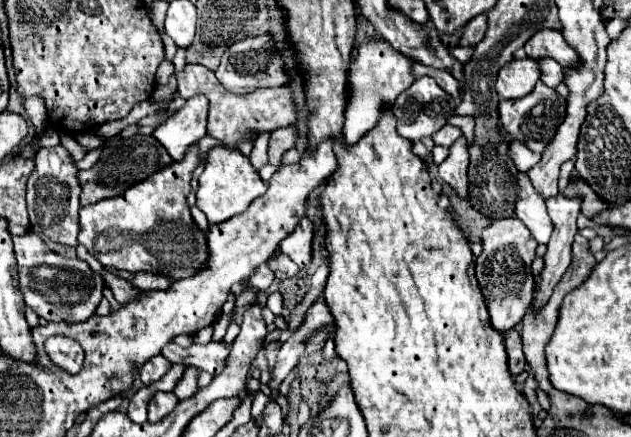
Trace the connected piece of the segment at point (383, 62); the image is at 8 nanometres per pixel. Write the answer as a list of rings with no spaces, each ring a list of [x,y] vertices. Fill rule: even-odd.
[[[374,35],[364,39],[350,67],[350,105],[346,109],[346,121],[342,129],[346,143],[356,143],[364,133],[368,133],[378,123],[384,103],[394,103],[394,99],[406,91],[410,83],[414,83],[414,75],[410,75],[410,63],[416,63],[416,59],[394,51],[386,39]]]

